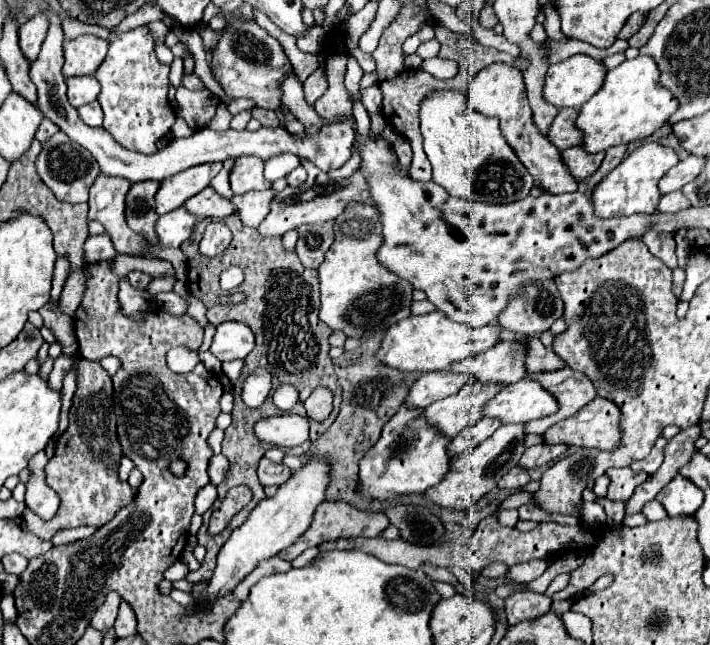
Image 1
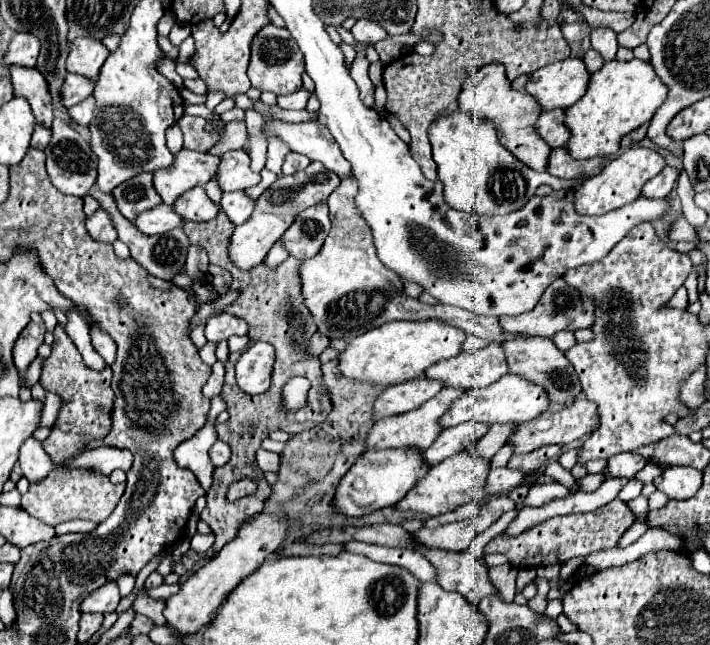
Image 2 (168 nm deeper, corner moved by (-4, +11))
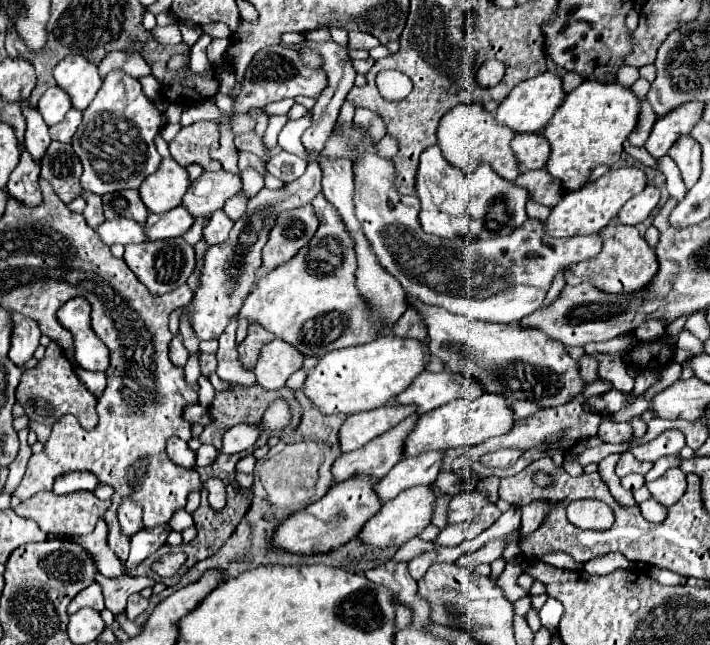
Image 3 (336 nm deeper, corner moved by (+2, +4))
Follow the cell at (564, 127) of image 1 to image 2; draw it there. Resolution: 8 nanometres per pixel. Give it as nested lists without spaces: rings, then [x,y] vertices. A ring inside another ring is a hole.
[[[560,109],[540,113],[534,129],[552,149],[564,147],[568,141],[568,129],[564,129],[564,111]]]

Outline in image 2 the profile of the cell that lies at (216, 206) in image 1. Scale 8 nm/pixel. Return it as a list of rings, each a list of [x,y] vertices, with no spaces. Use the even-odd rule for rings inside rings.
[[[202,187],[190,189],[188,193],[180,195],[178,201],[172,205],[174,211],[182,217],[182,221],[194,221],[194,223],[204,223],[210,221],[218,215],[218,207],[208,199]]]

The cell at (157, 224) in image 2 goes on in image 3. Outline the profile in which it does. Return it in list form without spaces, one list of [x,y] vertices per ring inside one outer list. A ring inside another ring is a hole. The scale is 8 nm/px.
[[[128,218],[118,220],[106,220],[106,224],[98,226],[98,236],[108,244],[132,244],[132,242],[144,242],[146,232],[142,232],[142,224]]]

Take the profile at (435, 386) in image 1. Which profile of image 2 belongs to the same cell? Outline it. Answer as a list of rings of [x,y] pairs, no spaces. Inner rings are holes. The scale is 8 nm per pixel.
[[[418,377],[416,381],[406,381],[404,385],[392,385],[382,391],[374,401],[372,419],[380,421],[384,417],[412,411],[434,397],[440,389],[442,385],[436,385],[436,381],[424,381],[424,377]]]

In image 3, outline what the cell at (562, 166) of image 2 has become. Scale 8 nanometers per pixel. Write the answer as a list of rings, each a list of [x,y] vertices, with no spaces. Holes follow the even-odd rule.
[[[538,168],[534,172],[524,172],[520,174],[514,184],[526,188],[532,196],[532,200],[554,208],[558,204],[558,200],[562,200],[564,196],[564,188],[562,184],[558,184],[558,180],[554,180],[544,168]]]

